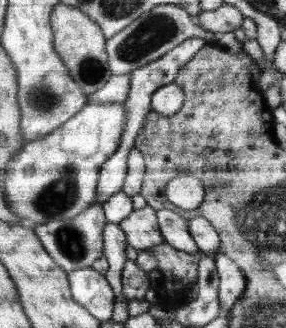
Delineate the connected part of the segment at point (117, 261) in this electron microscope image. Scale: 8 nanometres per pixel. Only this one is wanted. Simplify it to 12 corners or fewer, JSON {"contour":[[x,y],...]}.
{"contour":[[118,223],[102,230],[104,272],[115,301],[127,301],[121,282],[127,239]]}

